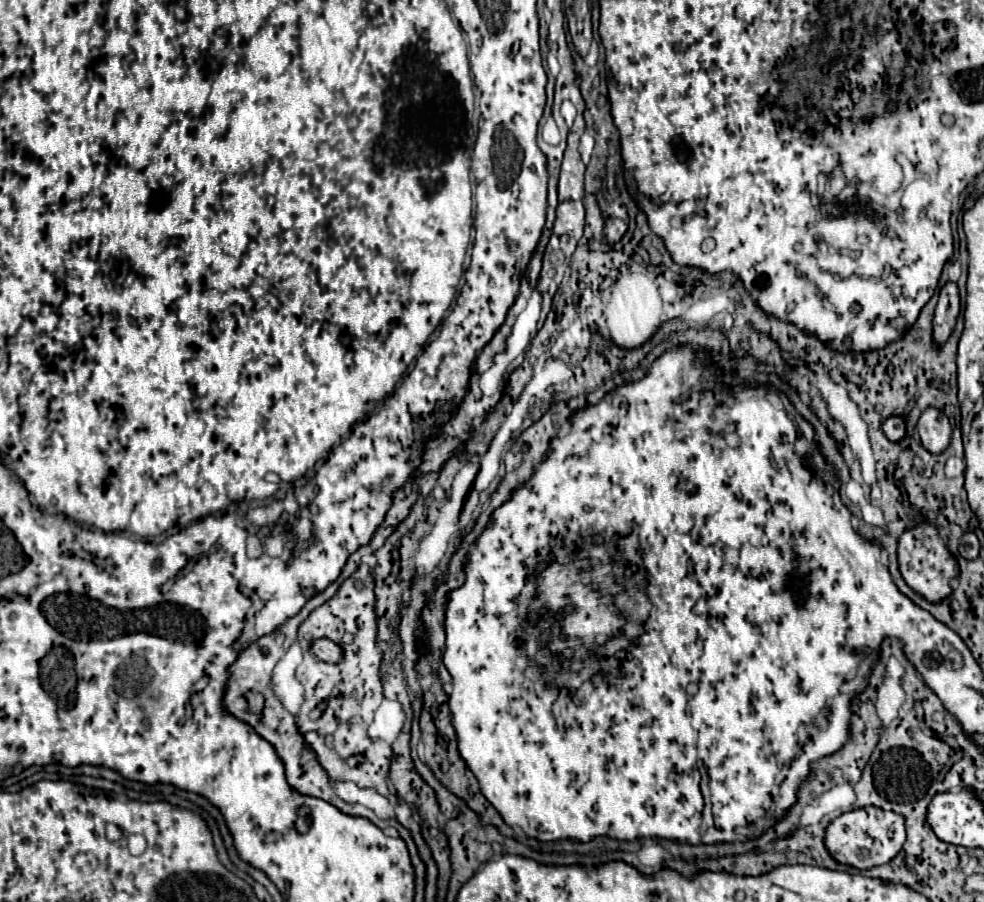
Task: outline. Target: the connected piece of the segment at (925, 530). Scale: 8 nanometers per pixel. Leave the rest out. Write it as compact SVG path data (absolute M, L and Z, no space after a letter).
M921 524L917 528L905 530L899 538L899 570L905 578L905 582L919 592L929 602L941 602L945 596L951 594L949 578L959 576L959 566L955 558L949 554L943 538L939 536L939 530L933 524Z

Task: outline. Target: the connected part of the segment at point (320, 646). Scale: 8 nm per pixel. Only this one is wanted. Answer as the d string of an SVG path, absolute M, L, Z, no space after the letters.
M315 640L313 642L313 652L317 652L317 656L323 660L323 662L339 662L341 656L343 656L343 650L339 644L335 644L333 640Z

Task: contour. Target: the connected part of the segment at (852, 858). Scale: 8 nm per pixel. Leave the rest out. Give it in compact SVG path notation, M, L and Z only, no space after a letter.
M875 806L843 812L835 820L831 820L825 830L825 848L831 854L831 858L843 866L851 866L857 870L869 870L887 864L891 858L897 856L903 842L905 842L905 818Z

